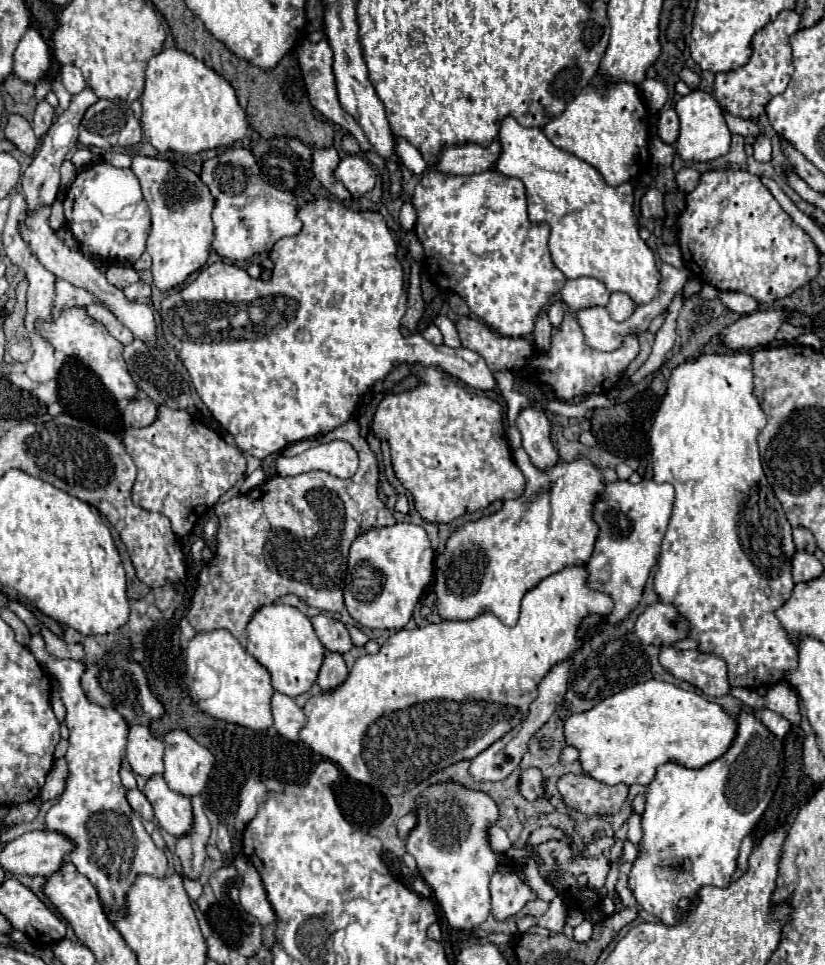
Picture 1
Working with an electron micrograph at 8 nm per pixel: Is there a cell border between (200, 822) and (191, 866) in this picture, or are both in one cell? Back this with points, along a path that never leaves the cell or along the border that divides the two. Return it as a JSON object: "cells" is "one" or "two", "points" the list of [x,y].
{"cells":"one","points":[[194,866]]}

